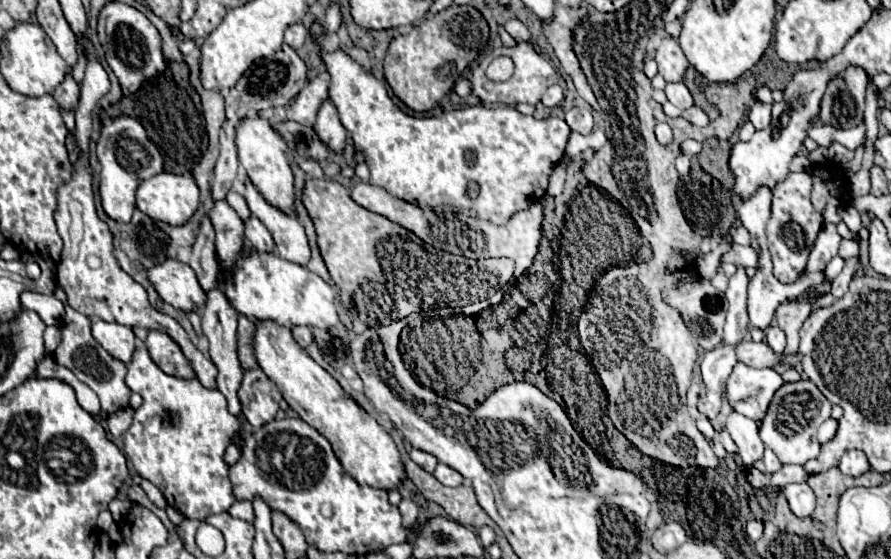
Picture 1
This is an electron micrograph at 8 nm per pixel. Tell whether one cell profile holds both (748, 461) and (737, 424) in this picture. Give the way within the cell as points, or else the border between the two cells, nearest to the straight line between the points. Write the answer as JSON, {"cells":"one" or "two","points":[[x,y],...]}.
{"cells":"one","points":[[749,440]]}

